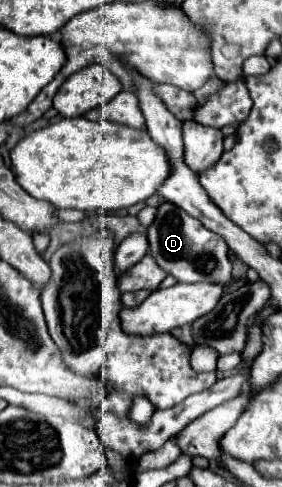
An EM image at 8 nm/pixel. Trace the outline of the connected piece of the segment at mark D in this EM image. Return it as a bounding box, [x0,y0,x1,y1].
[147,202,233,284]

